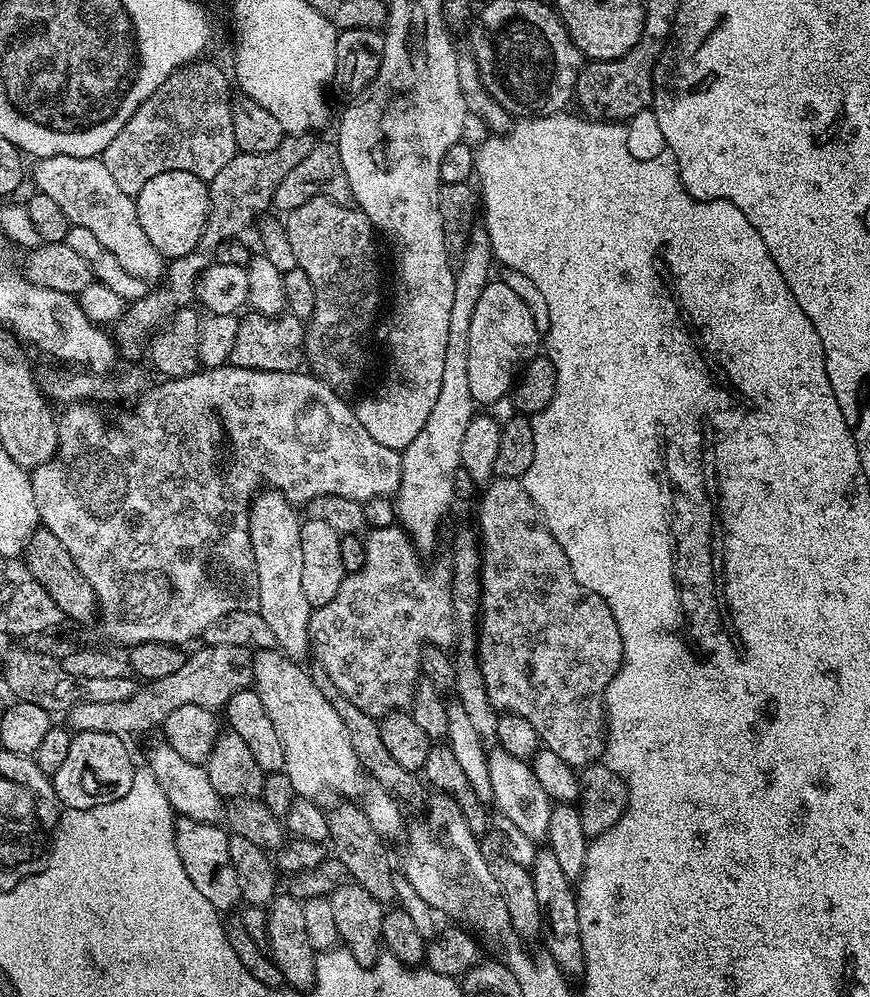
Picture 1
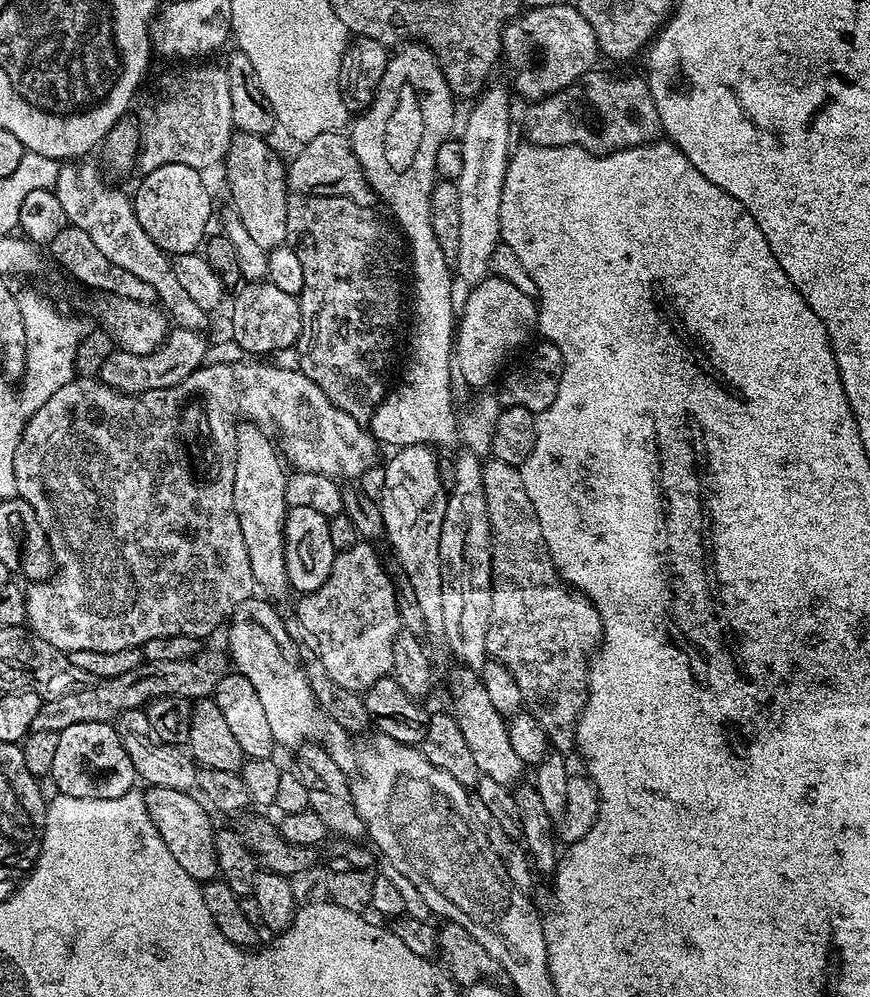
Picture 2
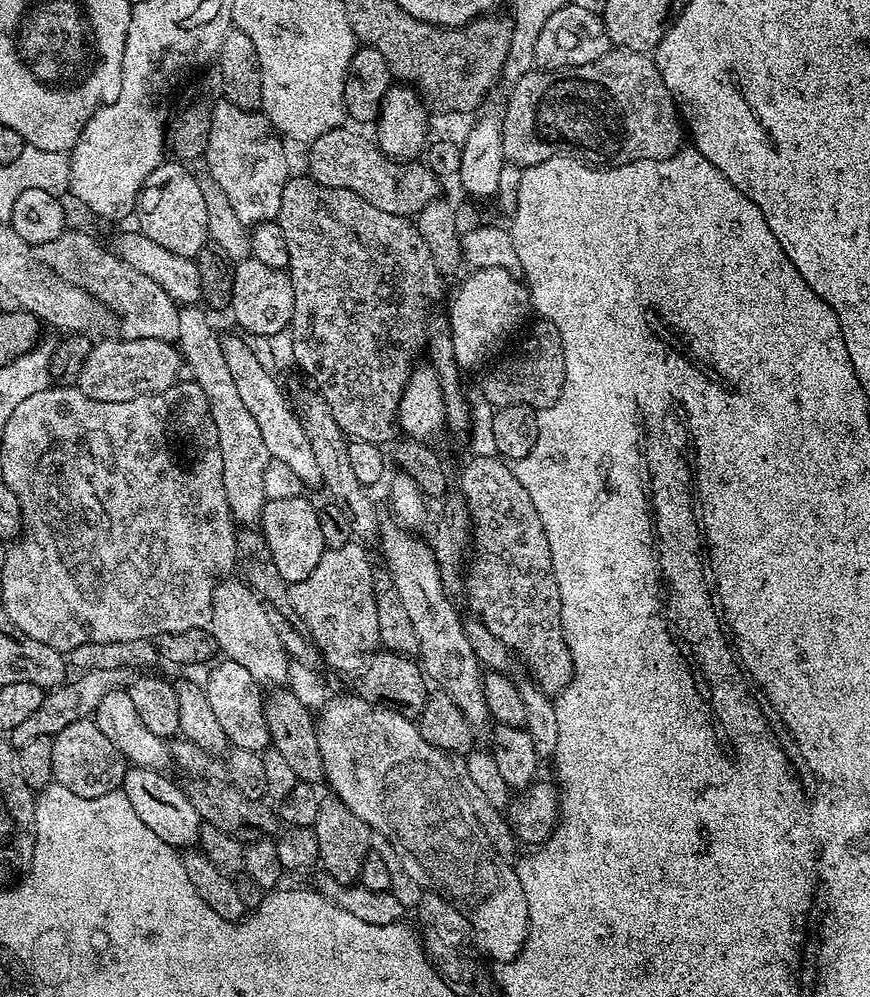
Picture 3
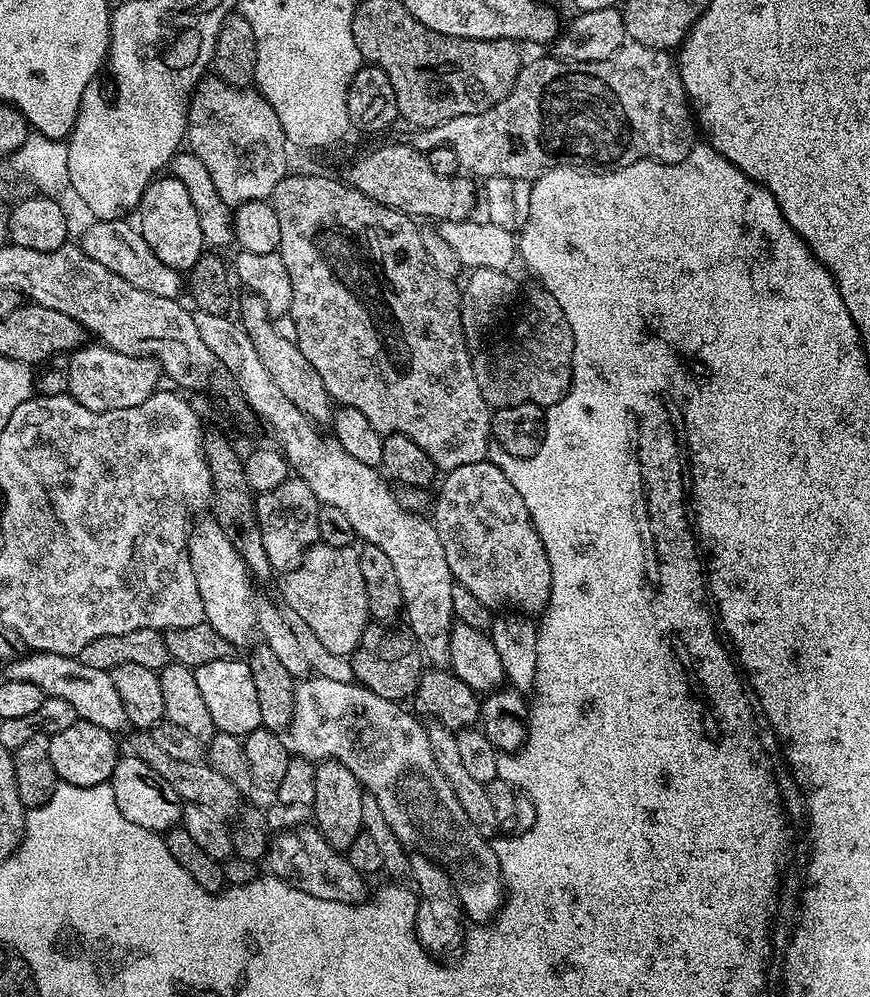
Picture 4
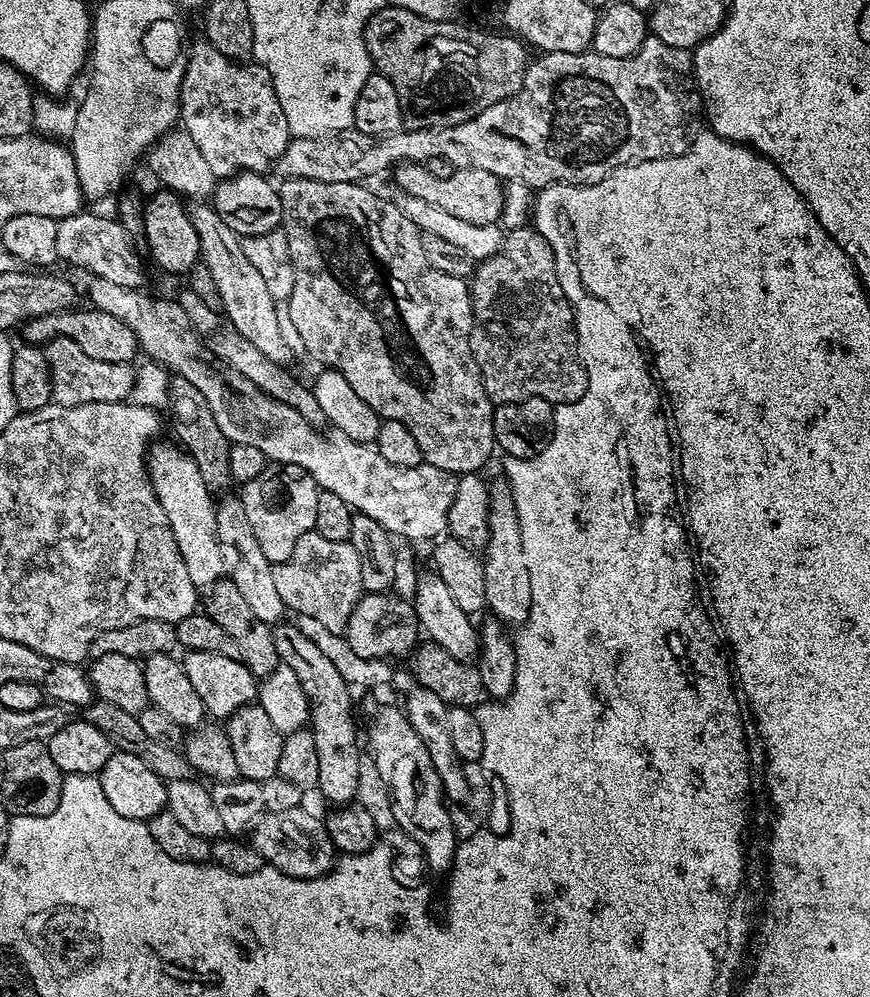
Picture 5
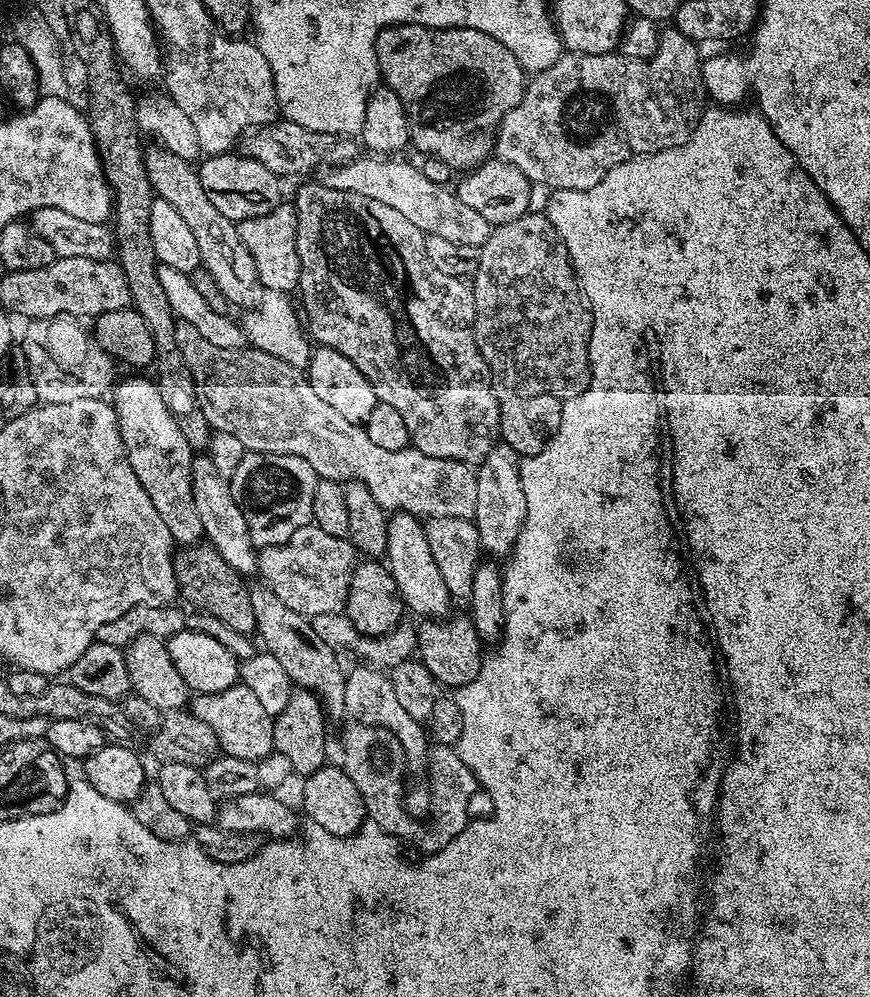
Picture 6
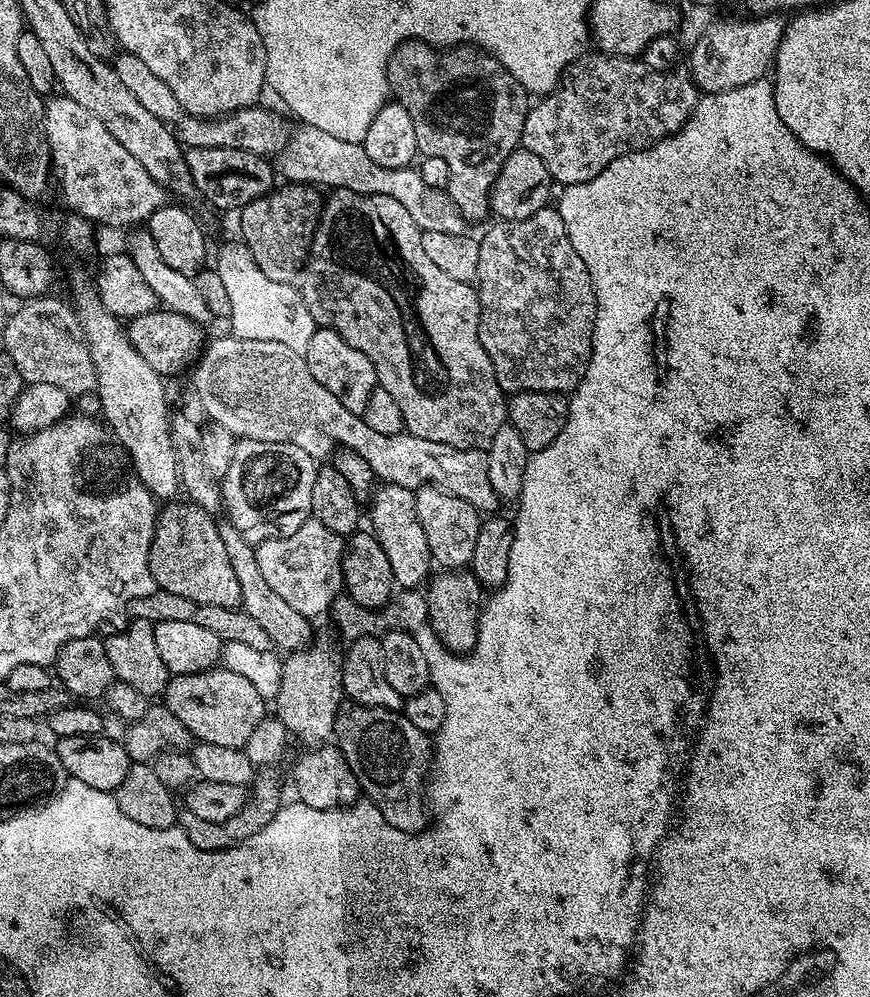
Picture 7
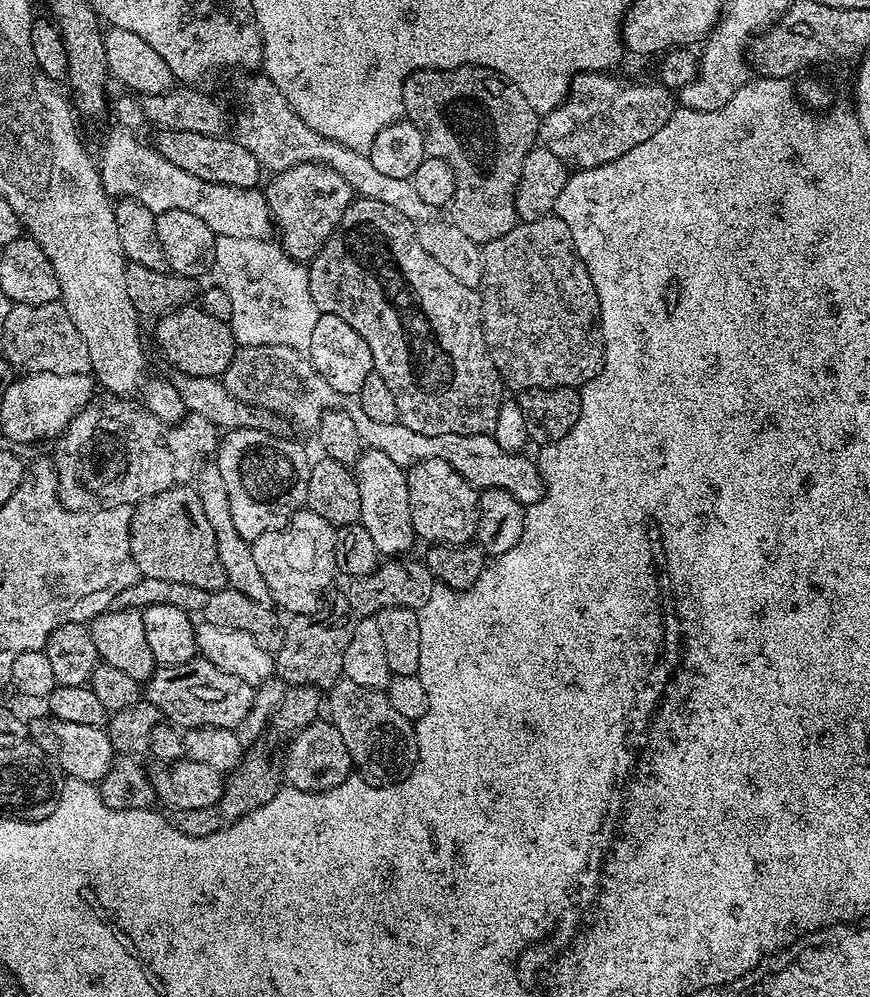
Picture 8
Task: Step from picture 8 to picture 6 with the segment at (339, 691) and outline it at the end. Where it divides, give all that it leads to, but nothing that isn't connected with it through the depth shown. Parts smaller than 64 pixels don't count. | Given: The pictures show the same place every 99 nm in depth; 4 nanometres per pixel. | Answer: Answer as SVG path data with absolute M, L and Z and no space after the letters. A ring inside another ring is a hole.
M348 722L344 726L344 733L340 736L340 748L344 751L342 767L350 782L358 786L358 794L362 794L364 810L371 823L382 826L386 834L396 837L405 845L413 844L414 847L421 848L421 853L424 854L442 850L451 840L458 838L462 830L466 830L470 822L470 794L478 790L478 785L470 766L462 762L453 745L431 745L426 761L426 784L430 789L430 804L434 812L436 808L437 820L423 820L413 816L406 807L406 764L402 759L400 743L383 728L375 728L373 724Z

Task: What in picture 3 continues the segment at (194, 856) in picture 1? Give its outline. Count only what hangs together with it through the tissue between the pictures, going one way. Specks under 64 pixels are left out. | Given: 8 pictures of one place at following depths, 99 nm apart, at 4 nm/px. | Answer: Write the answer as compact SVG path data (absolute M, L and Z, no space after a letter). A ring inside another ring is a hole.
M129 767L124 774L122 795L130 806L134 806L134 814L138 814L138 818L146 822L162 842L177 850L191 849L200 838L200 815L194 810L194 802L190 802L187 791L164 775L163 771L154 768Z

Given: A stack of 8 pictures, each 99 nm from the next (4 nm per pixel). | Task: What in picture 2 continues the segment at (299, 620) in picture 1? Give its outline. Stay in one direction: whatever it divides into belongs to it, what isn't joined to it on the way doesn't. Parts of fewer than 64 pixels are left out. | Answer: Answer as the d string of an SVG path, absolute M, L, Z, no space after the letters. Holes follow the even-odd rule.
M244 424L235 429L236 434L236 465L234 466L234 514L238 514L238 526L242 526L242 542L246 542L246 554L250 554L250 570L252 576L256 580L256 587L261 593L271 601L280 602L286 594L289 595L288 575L286 574L286 550L284 549L284 518L288 514L288 503L286 502L286 482L288 476L285 461L282 459L281 453L278 451L277 445L268 441L267 436L252 424Z

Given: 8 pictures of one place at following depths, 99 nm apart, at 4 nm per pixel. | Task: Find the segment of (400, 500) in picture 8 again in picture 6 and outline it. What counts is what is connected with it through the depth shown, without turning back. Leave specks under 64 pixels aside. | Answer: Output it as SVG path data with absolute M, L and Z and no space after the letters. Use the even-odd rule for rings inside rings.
M393 512L388 517L386 530L386 563L394 582L398 582L398 594L404 599L404 607L419 618L444 618L449 615L448 607L454 604L452 595L446 590L446 582L442 582L442 574L434 563L434 554L430 554L430 542L426 542L424 524L409 512Z

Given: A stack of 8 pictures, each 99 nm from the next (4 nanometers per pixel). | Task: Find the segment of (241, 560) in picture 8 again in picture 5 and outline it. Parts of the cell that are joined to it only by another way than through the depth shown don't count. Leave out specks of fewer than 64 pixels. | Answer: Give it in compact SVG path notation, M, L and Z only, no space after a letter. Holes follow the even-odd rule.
M295 622L286 623L276 624L272 628L272 637L274 638L274 646L280 655L280 663L290 666L290 670L294 670L298 682L302 682L302 690L308 699L310 731L314 738L314 746L318 746L318 782L316 788L332 803L332 806L351 804L356 800L358 770L362 763L362 757L360 757L359 750L356 749L356 726L352 722L352 696L348 693L351 692L350 685L342 678L342 674L338 674L334 662L330 662L330 658L326 658L326 654L322 654L322 650L318 650L318 646L314 646L314 642L310 642L310 638L306 638L306 634L302 634L302 630Z

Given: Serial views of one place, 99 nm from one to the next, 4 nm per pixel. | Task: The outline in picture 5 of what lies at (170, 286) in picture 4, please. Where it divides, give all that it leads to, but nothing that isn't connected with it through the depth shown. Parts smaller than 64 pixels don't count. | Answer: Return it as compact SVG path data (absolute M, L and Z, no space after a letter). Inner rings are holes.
M81 210L75 216L59 221L57 257L76 268L85 268L86 271L92 272L88 274L93 277L114 282L114 286L143 289L144 264L132 245L135 244L133 237L121 226L119 219L109 216L95 216L92 212Z

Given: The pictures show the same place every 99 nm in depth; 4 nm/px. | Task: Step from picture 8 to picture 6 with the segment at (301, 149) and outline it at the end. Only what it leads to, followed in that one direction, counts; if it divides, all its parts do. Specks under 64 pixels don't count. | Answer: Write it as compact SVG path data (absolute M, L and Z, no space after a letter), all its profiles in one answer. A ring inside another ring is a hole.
M357 158L348 164L327 169L323 173L322 182L328 188L346 190L350 194L362 194L365 198L374 198L374 202L382 202L385 206L391 206L392 209L398 210L398 214L406 217L408 221L414 222L414 226L418 226L418 230L422 230L425 236L447 238L458 246L470 246L471 248L479 248L481 244L486 242L486 238L490 238L493 224L486 222L486 218L482 218L482 214L478 214L471 206L466 206L466 202L462 202L462 198L458 198L451 187L438 182L430 182L430 178L426 178L426 174L422 174L422 170L415 163L412 165L400 160L404 158L368 159L372 160Z

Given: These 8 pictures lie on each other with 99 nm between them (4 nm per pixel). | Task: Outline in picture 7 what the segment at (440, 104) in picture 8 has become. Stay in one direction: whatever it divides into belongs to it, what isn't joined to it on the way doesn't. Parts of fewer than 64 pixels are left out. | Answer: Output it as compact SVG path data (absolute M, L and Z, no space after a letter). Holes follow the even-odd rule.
M406 40L394 50L388 59L388 87L395 103L406 106L414 121L417 153L421 157L446 161L446 167L450 170L446 191L465 221L489 219L494 182L504 160L521 147L520 135L530 107L529 93L494 57L482 54L475 46L457 46L438 54L437 49L423 44L421 40Z

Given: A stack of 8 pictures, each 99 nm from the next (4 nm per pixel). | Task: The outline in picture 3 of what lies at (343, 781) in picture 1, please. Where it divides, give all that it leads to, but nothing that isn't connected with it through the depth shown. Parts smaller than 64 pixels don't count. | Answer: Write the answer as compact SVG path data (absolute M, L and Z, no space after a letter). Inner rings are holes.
M221 579L214 590L210 631L216 640L216 647L223 659L238 662L238 666L250 670L250 674L254 674L254 678L265 689L279 689L288 683L288 651L284 649L283 642L270 622L270 611L264 600L243 579L232 579Z

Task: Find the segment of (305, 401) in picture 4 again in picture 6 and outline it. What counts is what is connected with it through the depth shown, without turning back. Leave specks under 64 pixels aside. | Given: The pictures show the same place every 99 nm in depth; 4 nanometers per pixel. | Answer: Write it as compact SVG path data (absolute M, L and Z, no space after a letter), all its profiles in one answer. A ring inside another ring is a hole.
M152 146L152 149L149 147L145 151L144 165L153 193L159 199L170 202L170 206L174 206L174 210L178 210L179 216L186 221L186 226L190 226L198 242L201 265L210 272L222 294L232 306L241 304L241 309L251 309L257 303L261 291L254 258L250 258L250 250L242 246L242 238L238 238L233 220L221 214L210 203L210 198L206 198L199 171L189 161L178 158L178 154L170 154L170 150L159 146Z

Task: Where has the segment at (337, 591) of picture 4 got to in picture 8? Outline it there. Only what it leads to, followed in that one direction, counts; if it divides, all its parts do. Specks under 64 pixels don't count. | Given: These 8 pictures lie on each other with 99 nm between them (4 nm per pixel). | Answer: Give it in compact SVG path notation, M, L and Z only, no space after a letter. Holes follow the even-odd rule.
M301 510L282 528L275 528L251 541L254 563L262 574L277 609L292 616L310 616L321 611L320 599L338 576L336 528L326 518Z

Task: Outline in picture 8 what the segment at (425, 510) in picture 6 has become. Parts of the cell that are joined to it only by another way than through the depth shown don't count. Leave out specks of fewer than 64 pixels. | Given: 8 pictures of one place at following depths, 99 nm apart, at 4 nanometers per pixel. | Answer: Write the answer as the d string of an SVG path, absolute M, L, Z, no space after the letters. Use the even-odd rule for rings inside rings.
M290 346L241 347L237 351L236 357L230 362L228 369L225 370L222 383L228 395L234 397L237 402L263 408L265 412L271 412L277 417L286 416L293 420L298 427L309 428L309 430L319 428L322 414L333 409L335 400L338 400L337 392L320 377L318 370L314 370L307 355ZM358 406L353 407L350 413L361 441L368 448L382 450L382 454L387 454L393 462L400 464L400 467L405 470L426 458L442 458L453 464L477 490L502 486L525 506L538 503L544 496L546 485L543 479L537 478L537 465L533 461L531 464L524 457L524 454L500 451L495 435L459 436L458 434L442 434L441 436L427 436L426 434L418 434L399 422L394 424L370 422L370 418L366 418L366 414L362 414L362 410ZM512 472L517 472L518 475L525 476L528 480L508 480L511 478Z

